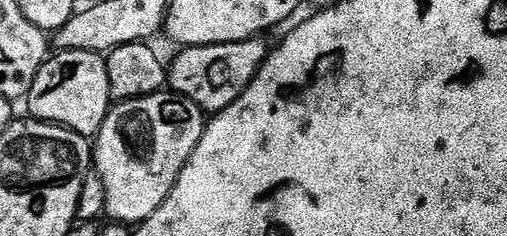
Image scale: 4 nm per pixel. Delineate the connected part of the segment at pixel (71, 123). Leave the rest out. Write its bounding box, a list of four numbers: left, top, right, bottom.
[24,51,112,137]

